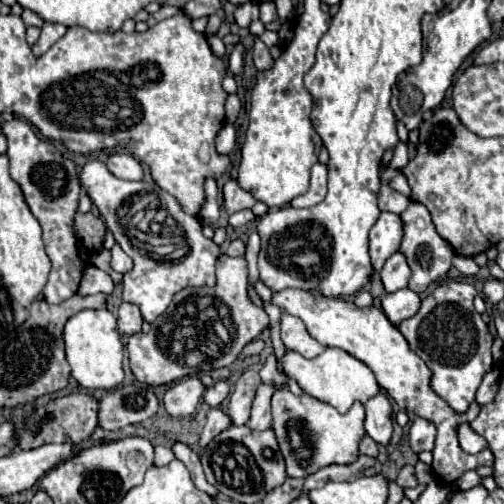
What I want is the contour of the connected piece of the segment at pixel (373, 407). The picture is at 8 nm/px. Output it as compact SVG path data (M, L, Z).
M378 393L366 401L366 431L376 443L387 446L393 433L393 410L388 395Z

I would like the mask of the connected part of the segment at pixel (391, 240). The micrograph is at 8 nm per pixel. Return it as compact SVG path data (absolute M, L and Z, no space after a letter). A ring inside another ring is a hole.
M382 213L376 225L370 229L370 259L376 271L380 271L386 259L398 251L402 233L400 217L394 213Z

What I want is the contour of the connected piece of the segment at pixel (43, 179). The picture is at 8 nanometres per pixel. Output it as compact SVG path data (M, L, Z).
M12 119L2 125L2 131L8 139L8 159L10 159L10 177L20 185L24 201L30 207L32 215L42 227L42 239L46 255L50 257L52 269L44 287L44 299L48 303L62 303L70 299L80 285L82 261L76 249L76 237L72 235L72 215L78 209L80 197L80 175L78 167L70 159L62 159L62 153L46 139L38 137L32 127L22 119Z

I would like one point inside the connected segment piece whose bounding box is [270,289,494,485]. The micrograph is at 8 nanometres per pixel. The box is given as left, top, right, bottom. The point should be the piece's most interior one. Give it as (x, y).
(364, 332)

